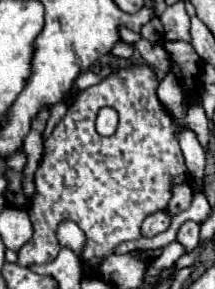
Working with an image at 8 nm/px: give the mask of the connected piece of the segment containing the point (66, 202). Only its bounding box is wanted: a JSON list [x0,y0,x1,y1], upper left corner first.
[19,63,191,267]

